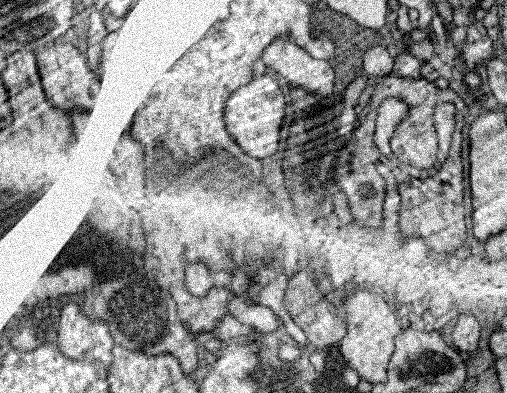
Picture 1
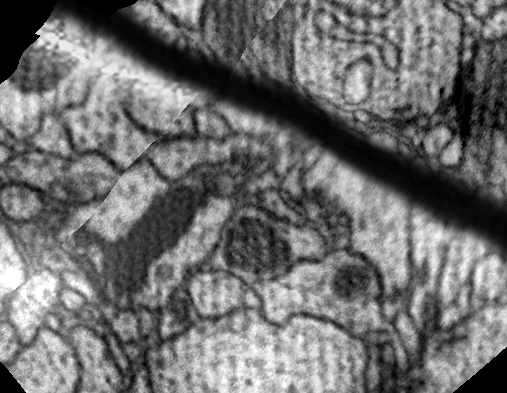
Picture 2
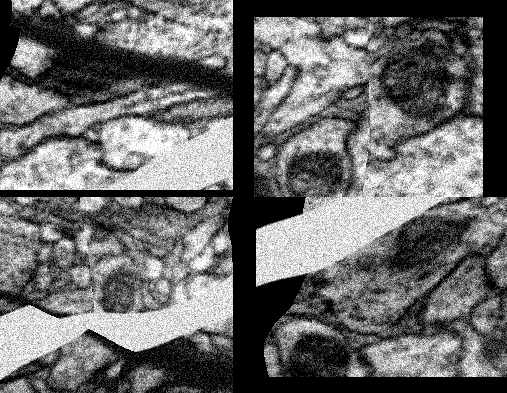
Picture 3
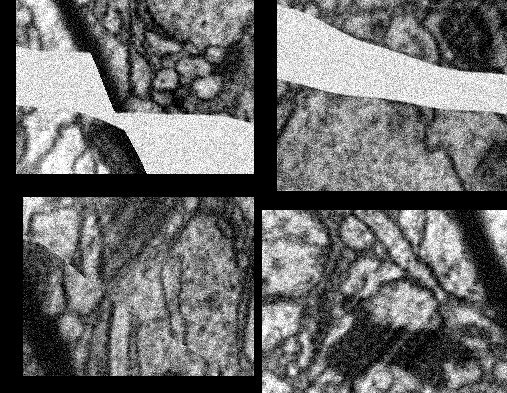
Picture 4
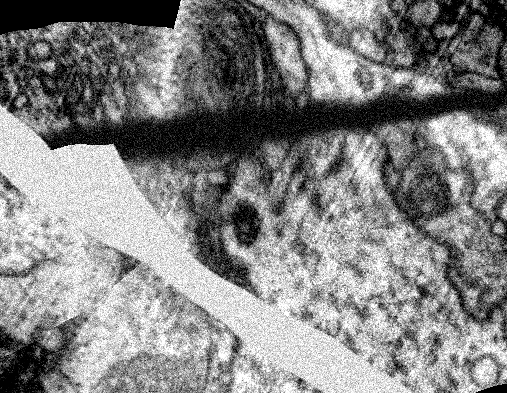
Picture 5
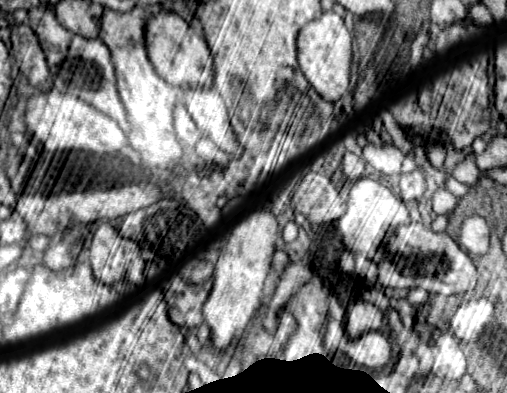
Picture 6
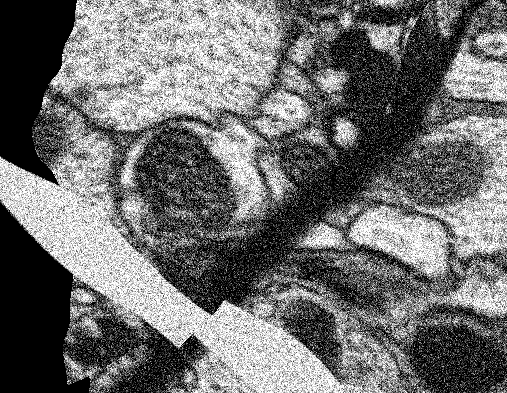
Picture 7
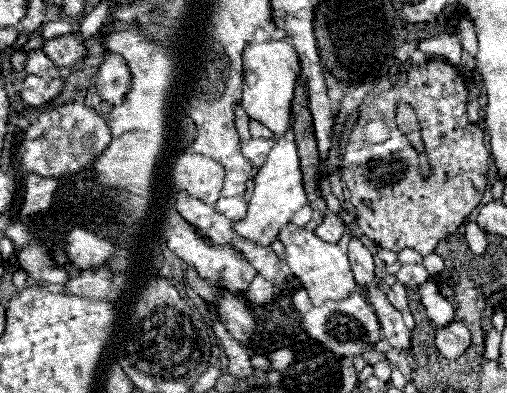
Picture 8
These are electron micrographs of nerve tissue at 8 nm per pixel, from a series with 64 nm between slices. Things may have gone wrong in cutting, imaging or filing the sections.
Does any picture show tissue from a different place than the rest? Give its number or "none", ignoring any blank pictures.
5

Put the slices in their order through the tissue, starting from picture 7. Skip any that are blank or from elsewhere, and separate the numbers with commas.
7, 8, 3, 4, 2, 6, 1

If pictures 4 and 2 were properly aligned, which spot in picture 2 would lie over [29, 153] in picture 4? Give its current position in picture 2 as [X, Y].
[388, 262]

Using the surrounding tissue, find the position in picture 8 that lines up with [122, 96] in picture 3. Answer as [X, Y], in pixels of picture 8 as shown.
[320, 67]

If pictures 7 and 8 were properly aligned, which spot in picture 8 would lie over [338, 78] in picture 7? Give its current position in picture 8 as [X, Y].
[81, 241]

